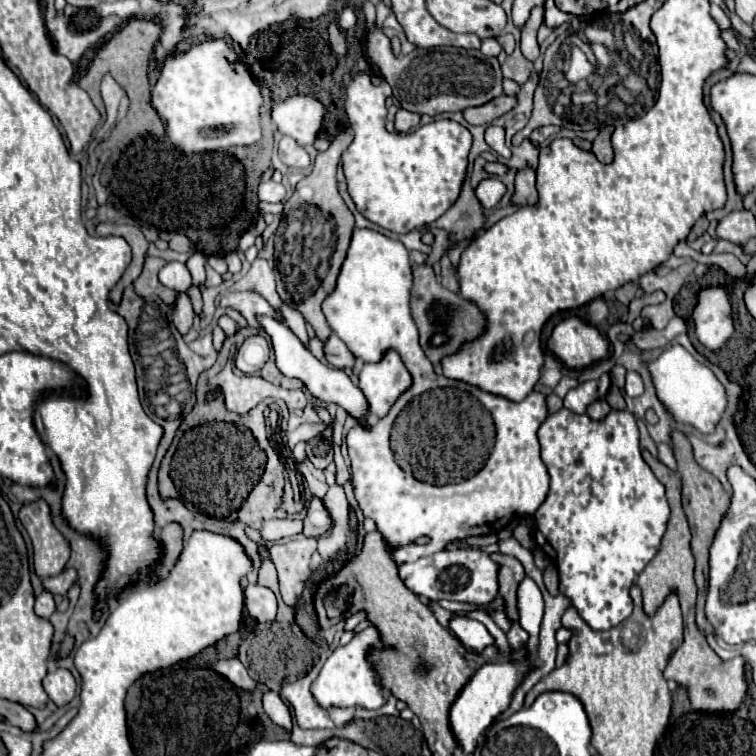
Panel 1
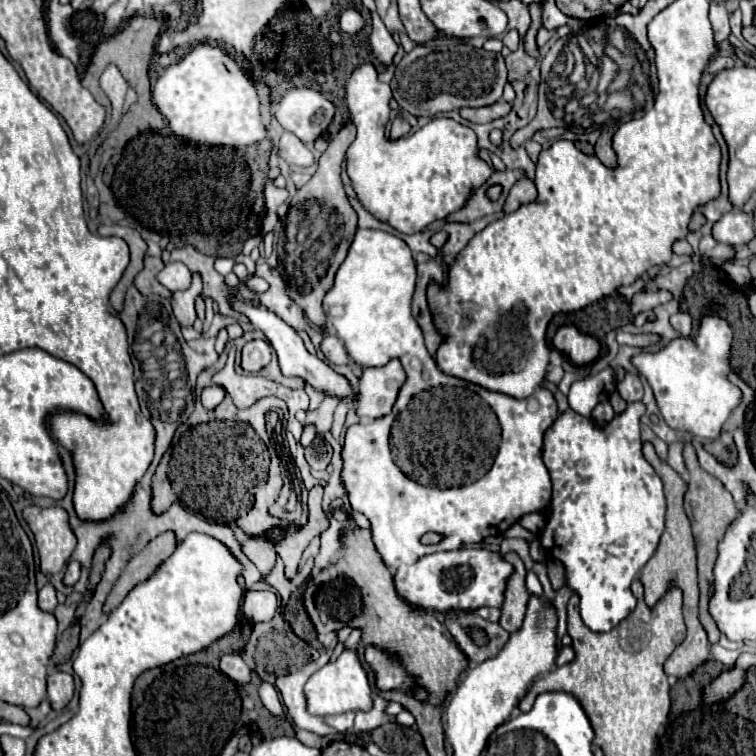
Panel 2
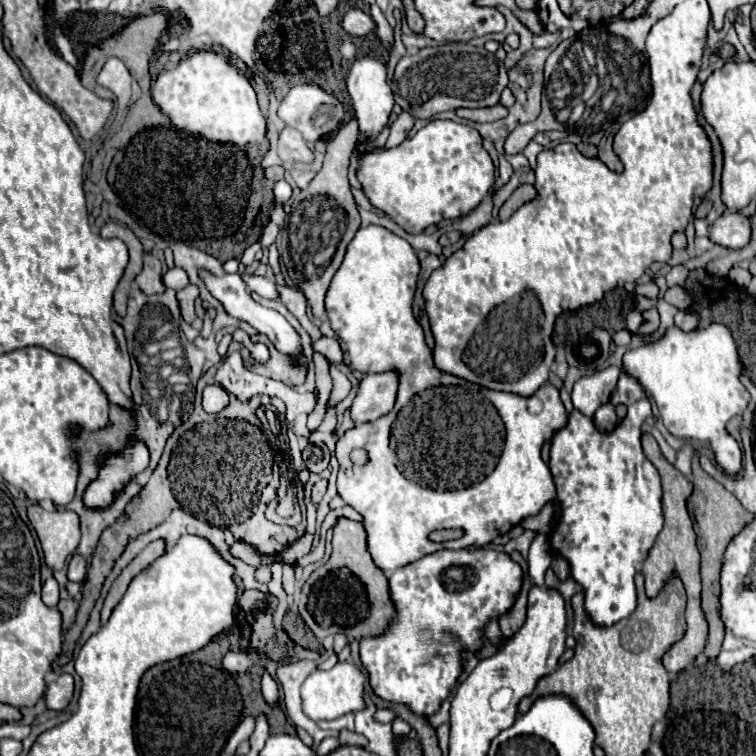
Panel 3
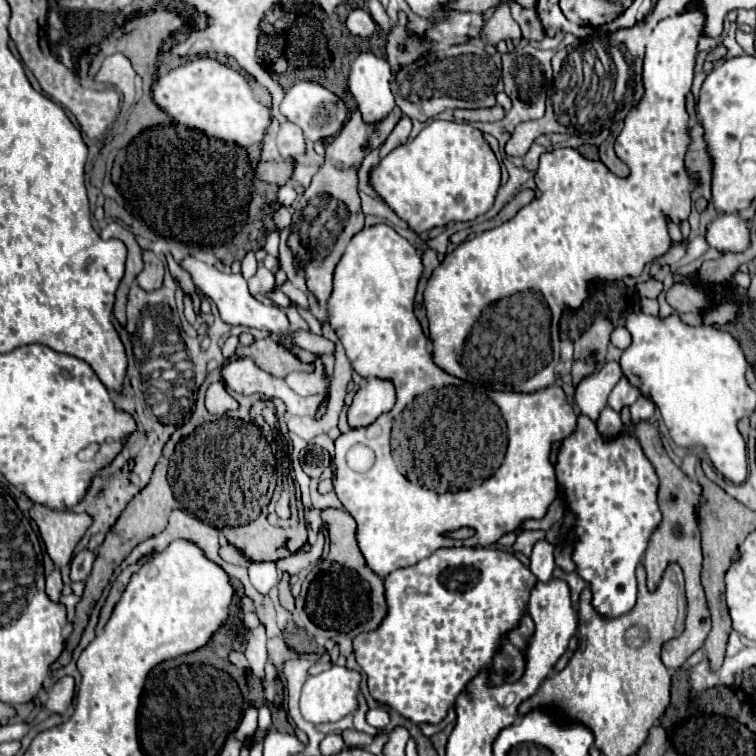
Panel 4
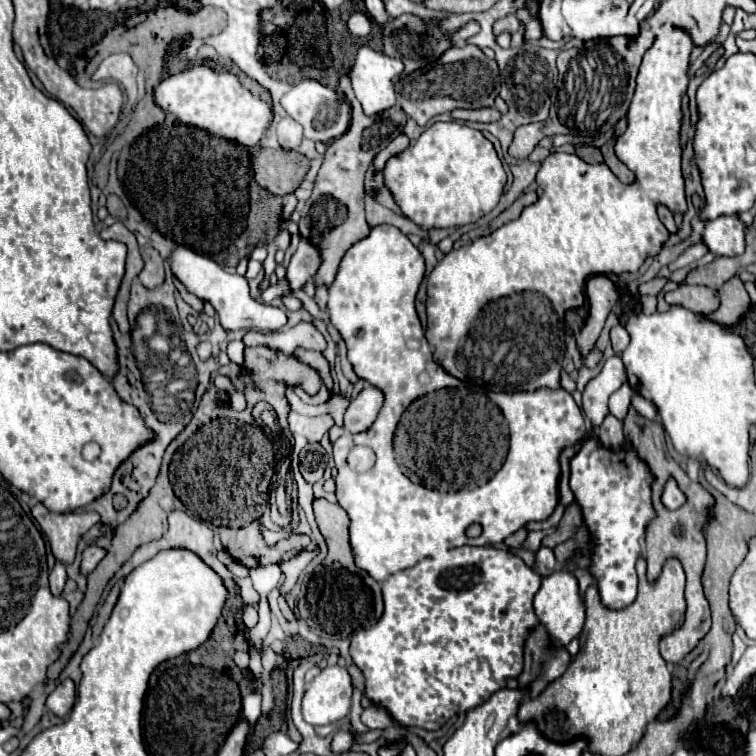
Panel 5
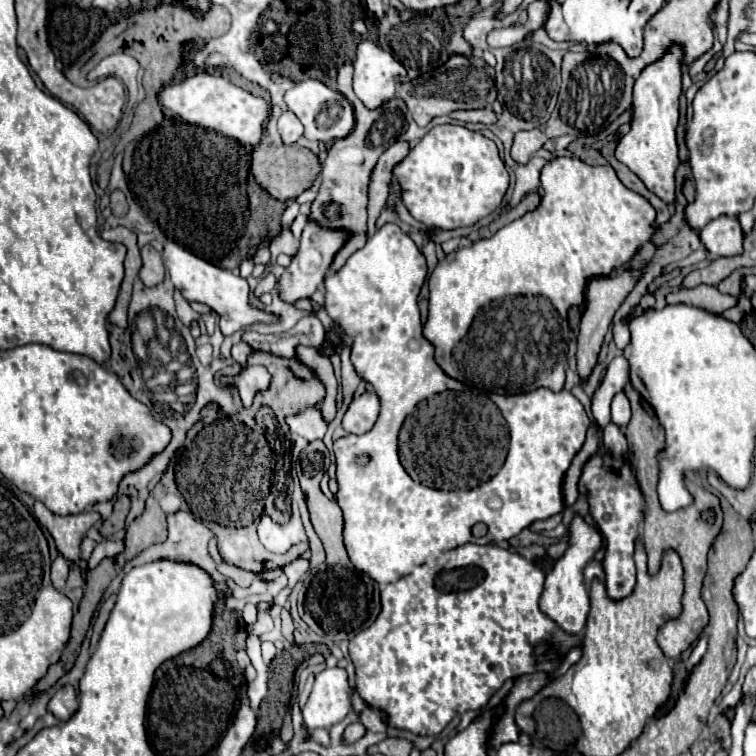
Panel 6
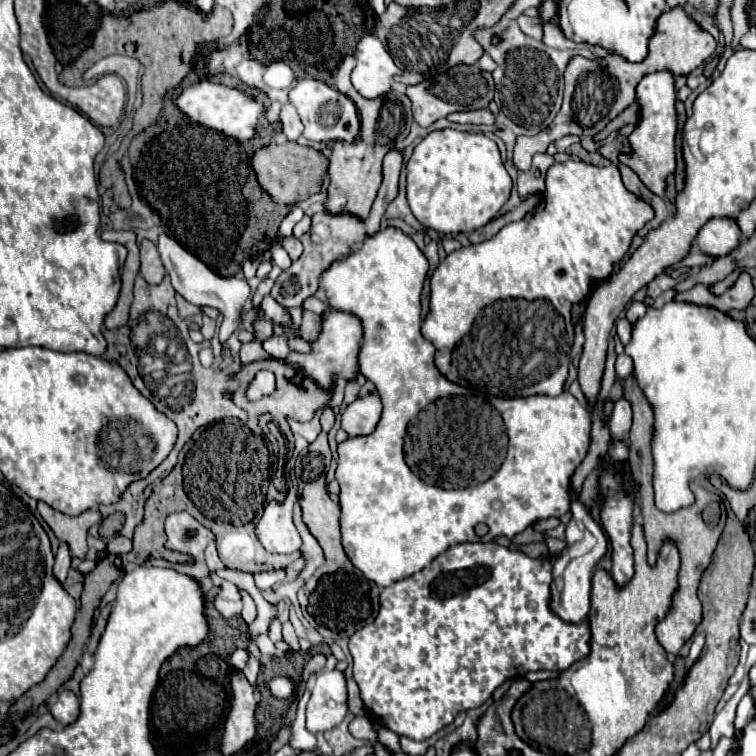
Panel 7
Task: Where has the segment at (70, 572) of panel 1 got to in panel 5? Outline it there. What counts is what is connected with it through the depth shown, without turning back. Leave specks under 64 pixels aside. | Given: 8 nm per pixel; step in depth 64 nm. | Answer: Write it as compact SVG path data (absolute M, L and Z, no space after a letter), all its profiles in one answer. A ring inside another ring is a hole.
M88 546L88 548L82 552L80 572L82 572L84 576L88 576L88 574L96 568L96 564L104 558L104 554L106 554L106 550L104 550L104 548L98 548L98 546Z

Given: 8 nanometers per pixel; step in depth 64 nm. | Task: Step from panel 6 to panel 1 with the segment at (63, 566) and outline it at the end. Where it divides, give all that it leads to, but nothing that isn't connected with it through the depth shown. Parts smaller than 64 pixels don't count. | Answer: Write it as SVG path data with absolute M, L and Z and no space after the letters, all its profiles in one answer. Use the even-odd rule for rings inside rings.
M42 592L38 598L36 598L36 604L34 604L34 612L36 616L40 618L50 618L54 614L54 598L50 592Z

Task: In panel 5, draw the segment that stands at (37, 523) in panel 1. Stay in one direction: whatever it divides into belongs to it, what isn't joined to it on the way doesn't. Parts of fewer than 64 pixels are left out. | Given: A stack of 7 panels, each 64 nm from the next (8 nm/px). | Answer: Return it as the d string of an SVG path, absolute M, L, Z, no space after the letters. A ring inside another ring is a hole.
M36 504L32 508L32 516L40 524L44 536L48 538L54 558L62 564L70 564L74 560L78 540L100 520L96 512L54 514L48 512L42 504Z

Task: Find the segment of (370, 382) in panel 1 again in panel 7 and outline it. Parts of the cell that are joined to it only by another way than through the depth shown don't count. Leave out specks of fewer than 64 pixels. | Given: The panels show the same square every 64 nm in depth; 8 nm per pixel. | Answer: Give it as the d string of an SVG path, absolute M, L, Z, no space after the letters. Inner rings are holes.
M366 394L364 398L356 398L342 414L342 428L348 436L364 436L370 434L382 414L382 404L378 394Z

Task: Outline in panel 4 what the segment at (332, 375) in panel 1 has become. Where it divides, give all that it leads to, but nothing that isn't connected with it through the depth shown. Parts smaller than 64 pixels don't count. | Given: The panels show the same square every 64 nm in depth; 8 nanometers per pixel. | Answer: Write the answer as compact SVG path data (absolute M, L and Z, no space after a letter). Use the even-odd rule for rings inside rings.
M186 258L182 262L182 268L186 272L190 272L194 284L206 294L212 298L212 302L218 306L220 310L220 316L224 322L228 324L244 324L244 326L250 326L250 328L256 328L256 330L262 330L262 332L268 332L272 334L278 342L282 342L284 338L284 332L288 332L288 318L286 314L274 306L274 304L262 304L258 302L250 292L248 292L248 284L244 280L242 274L222 274L218 272L214 266L198 260L198 258Z

